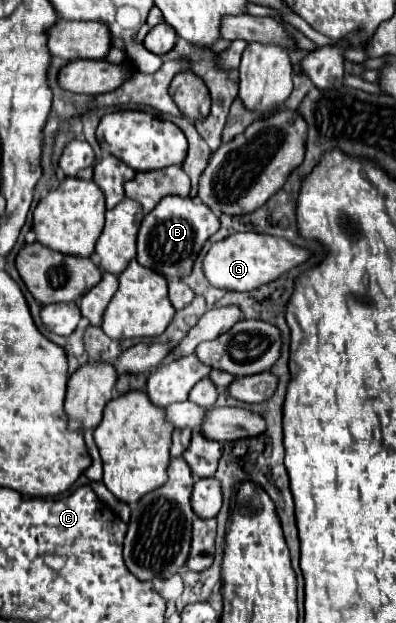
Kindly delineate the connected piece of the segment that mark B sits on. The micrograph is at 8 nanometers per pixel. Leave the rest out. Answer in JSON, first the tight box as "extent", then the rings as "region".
{"extent":[137,195,219,279],"region":[[[167,195],[157,207],[143,217],[143,223],[137,233],[137,261],[149,269],[155,269],[161,275],[179,279],[191,273],[193,261],[203,247],[203,243],[219,229],[219,219],[215,213],[189,197]]]}

